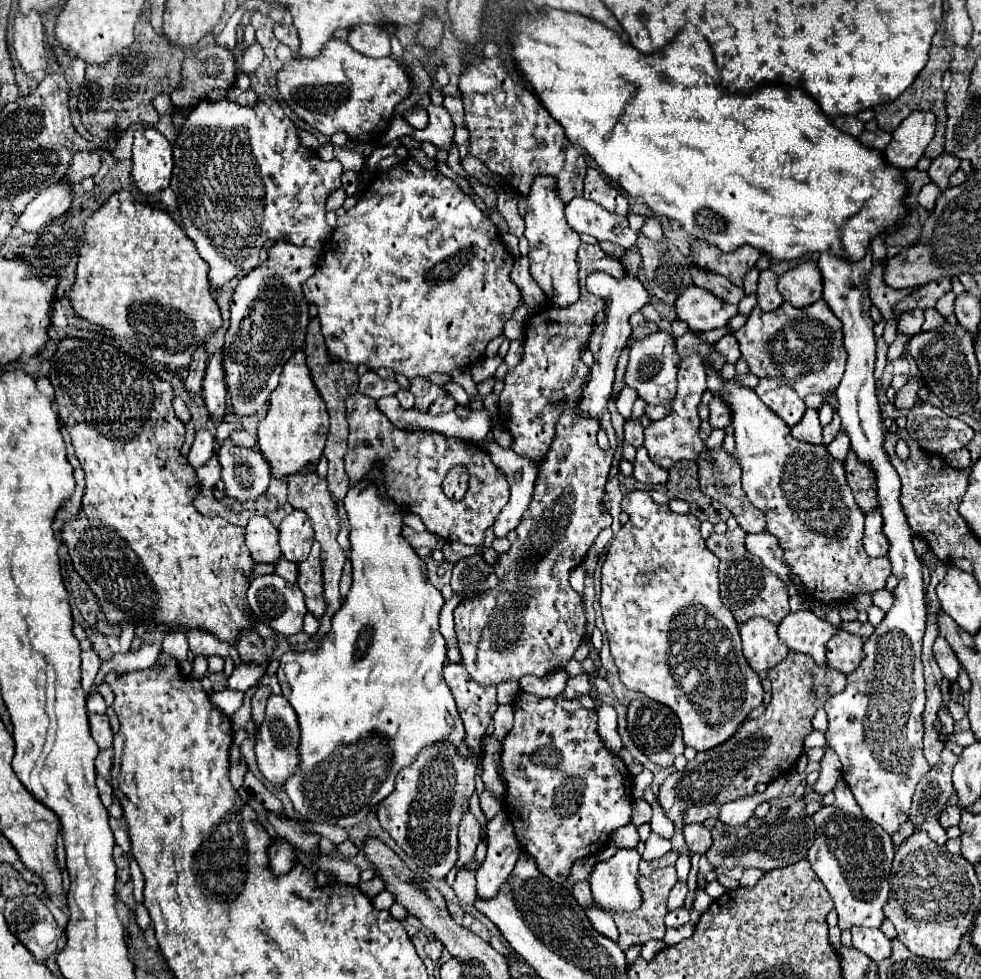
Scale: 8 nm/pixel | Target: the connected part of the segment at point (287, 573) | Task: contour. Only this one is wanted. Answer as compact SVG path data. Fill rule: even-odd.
M280 558L278 564L274 564L274 566L276 566L276 574L278 576L286 578L286 582L290 582L290 584L296 584L296 580L298 580L298 564Z

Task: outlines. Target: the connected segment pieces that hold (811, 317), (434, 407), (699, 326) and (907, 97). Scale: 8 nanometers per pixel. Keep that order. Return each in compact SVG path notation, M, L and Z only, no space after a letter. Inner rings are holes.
M818 300L806 308L794 308L788 302L780 306L776 312L762 312L758 306L748 316L748 322L734 332L742 358L748 362L750 372L756 370L806 370L796 378L788 378L790 386L796 390L800 398L806 398L808 394L826 394L830 390L836 390L842 376L844 376L844 364L846 364L846 350L842 344L842 324L834 316L834 312L826 306L824 300Z
M440 396L430 404L428 412L430 414L444 414L444 412L452 412L454 406L456 406L456 400L452 396Z
M690 284L676 300L676 314L682 322L688 324L692 332L708 332L722 328L738 314L738 306L720 302L708 290Z
M932 44L930 48L930 54L928 54L928 62L926 66L920 70L918 78L914 80L914 86L910 86L910 90L906 90L902 96L898 96L894 102L888 102L886 108L884 104L882 106L876 106L874 108L874 114L876 114L876 122L878 122L878 128L880 130L886 130L886 132L894 132L896 126L912 112L932 112L936 116L936 136L932 140L932 144L926 146L926 152L924 152L924 158L928 160L934 160L936 156L942 154L944 150L944 128L946 128L946 110L944 110L944 88L942 88L942 74L950 68L950 52L944 48L944 46L938 46L938 44Z

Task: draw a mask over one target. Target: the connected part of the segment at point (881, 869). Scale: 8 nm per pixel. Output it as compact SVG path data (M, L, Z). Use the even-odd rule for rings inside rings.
M854 796L852 814L850 810L824 806L814 814L814 822L818 830L814 846L808 850L808 862L834 900L840 930L850 930L854 926L880 928L886 918L882 908L888 902L888 876L894 860L894 844L890 836L880 826L864 818Z

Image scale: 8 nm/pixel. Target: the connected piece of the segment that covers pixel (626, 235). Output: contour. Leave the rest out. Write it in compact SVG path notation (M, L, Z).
M578 196L566 206L566 220L570 228L578 234L590 234L596 240L616 242L622 248L636 244L636 232L630 230L628 218L610 214L602 206Z

